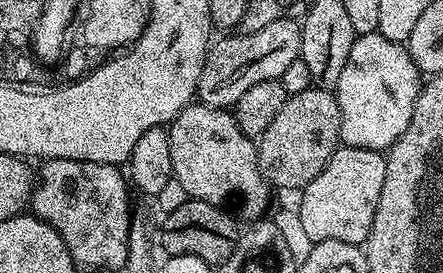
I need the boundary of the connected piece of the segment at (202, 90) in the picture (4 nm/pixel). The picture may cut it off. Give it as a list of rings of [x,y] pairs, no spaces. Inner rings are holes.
[[[281,18],[268,24],[268,28],[260,28],[251,34],[238,32],[219,38],[222,39],[219,42],[217,39],[206,51],[198,81],[196,98],[204,106],[233,107],[252,84],[260,84],[260,80],[281,79],[284,68],[288,68],[288,64],[302,53],[302,28],[293,18]]]

